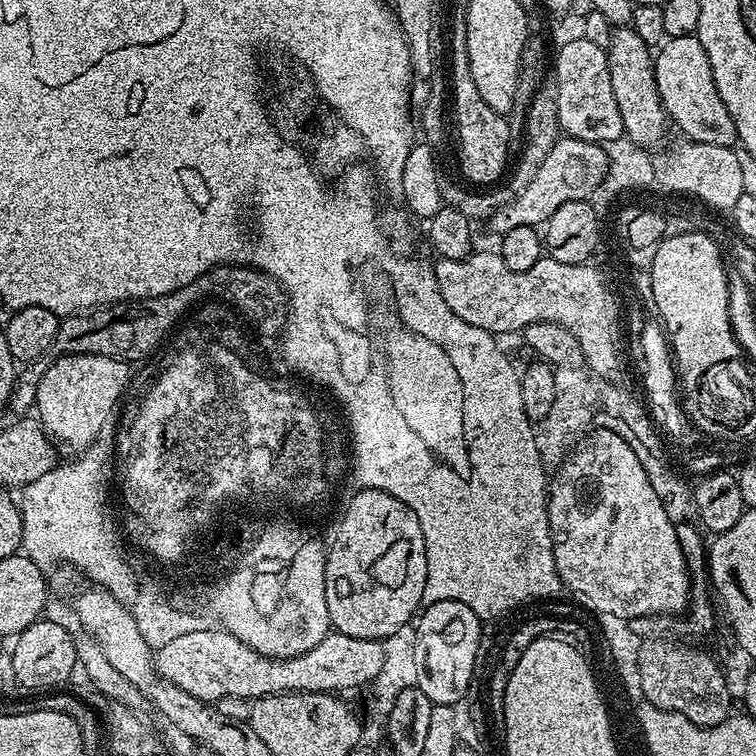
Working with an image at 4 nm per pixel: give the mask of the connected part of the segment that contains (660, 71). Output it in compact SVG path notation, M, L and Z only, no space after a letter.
M695 34L670 36L666 46L655 53L658 94L664 103L664 114L673 125L680 127L680 136L707 145L732 148L737 143L736 123L714 86L714 74L710 70L710 58L702 50L702 42Z

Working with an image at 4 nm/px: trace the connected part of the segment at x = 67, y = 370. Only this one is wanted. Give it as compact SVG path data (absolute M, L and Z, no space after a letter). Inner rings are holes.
M58 356L42 374L36 388L34 412L45 432L57 445L65 444L76 454L94 442L101 421L117 407L120 395L128 384L129 365L115 356Z

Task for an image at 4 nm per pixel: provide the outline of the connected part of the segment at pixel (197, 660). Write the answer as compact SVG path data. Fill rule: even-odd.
M217 626L212 630L197 631L192 634L183 634L179 638L175 638L166 645L157 647L154 652L156 661L156 671L160 673L163 679L174 682L174 686L180 686L186 694L194 694L194 698L206 700L209 702L219 702L223 696L237 696L249 702L259 700L262 696L276 696L280 692L330 692L333 694L342 694L346 688L358 688L362 684L369 685L377 675L379 675L383 666L383 646L379 640L363 640L362 638L350 638L350 634L342 634L335 630L329 631L326 638L322 638L322 642L318 642L318 646L314 646L314 650L306 650L306 654L298 654L291 656L288 660L274 660L270 656L258 654L258 650L254 650L250 646L246 646L246 642L242 642L238 638L234 638L232 634L224 631L223 628Z

